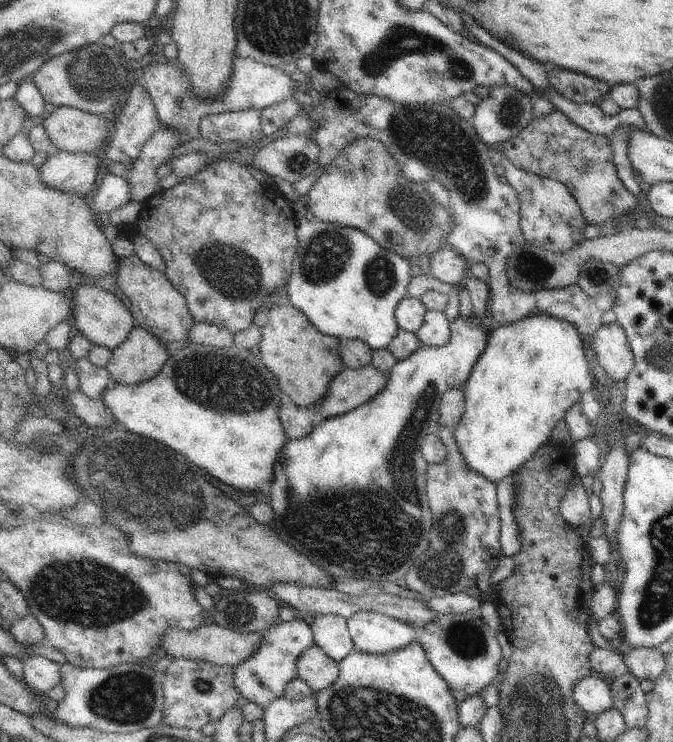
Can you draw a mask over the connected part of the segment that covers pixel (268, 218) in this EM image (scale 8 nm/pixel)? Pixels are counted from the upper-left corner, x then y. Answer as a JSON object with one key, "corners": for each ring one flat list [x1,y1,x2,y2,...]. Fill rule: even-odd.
{"corners":[[214,160,203,171,153,195,143,205,133,228,157,248,165,263,165,276,184,296,189,314,196,323,213,323,235,336,247,330,253,324,256,311,278,288,289,282,299,244,296,233,298,220,293,206,277,188,260,184,238,162]]}

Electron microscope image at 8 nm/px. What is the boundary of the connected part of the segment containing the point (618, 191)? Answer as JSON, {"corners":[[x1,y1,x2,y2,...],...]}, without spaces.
{"corners":[[556,108,545,115,542,119,531,118,530,123,517,136,500,146,499,149,505,154,509,163,526,173,564,184,579,205,584,220,587,220,590,225,602,227,619,214,632,212,637,205,636,195,628,191,618,177,609,136,590,134,588,130,574,124,568,116]]}

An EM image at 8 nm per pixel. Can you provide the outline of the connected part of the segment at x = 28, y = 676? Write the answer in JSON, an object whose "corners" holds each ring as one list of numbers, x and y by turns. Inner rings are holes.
{"corners":[[33,656,24,661,23,681,38,693,47,694,58,684,64,684,60,670,60,664,44,656]]}

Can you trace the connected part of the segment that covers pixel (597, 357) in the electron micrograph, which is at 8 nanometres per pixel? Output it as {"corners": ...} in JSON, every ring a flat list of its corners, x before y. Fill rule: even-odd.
{"corners":[[616,321,602,325,589,342,590,358,594,359,612,381,625,381,634,369,634,360,627,335]]}

